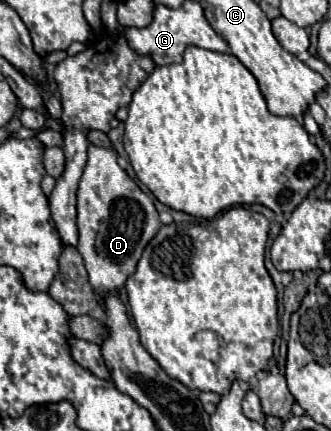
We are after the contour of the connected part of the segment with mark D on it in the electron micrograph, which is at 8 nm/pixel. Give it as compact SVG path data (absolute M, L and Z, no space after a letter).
M95 144L89 146L87 163L76 192L77 250L85 260L89 282L97 296L107 296L107 292L121 290L125 286L127 278L137 268L145 246L161 228L151 196L147 196L141 188L137 196L137 188L139 186L117 164L117 152L113 148L101 148Z

